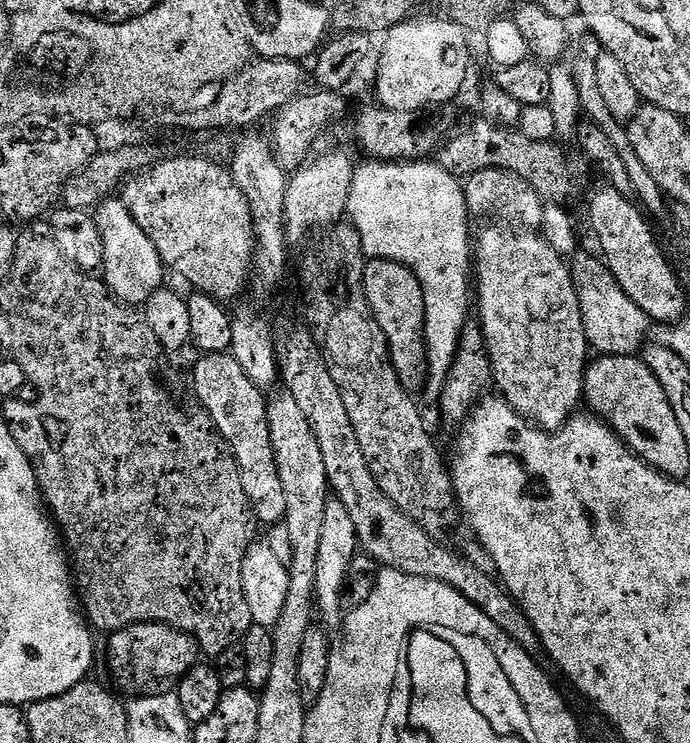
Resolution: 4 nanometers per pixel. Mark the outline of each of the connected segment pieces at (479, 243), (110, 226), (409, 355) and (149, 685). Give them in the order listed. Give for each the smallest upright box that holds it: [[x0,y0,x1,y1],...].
[[474,228,590,432],[94,199,166,306],[364,259,428,390],[107,624,201,698]]

